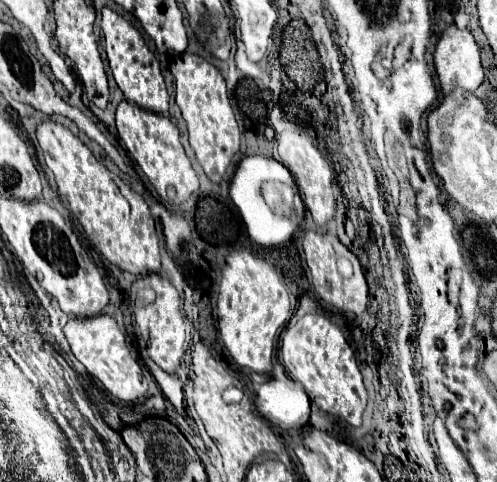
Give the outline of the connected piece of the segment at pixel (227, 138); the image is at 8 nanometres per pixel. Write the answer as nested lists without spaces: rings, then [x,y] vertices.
[[[188,52],[180,54],[172,62],[170,72],[174,74],[174,80],[176,80],[176,104],[188,124],[190,146],[194,148],[196,158],[202,164],[206,176],[212,182],[220,182],[234,154],[239,151],[241,136],[228,94],[226,94],[226,82],[216,66]]]

